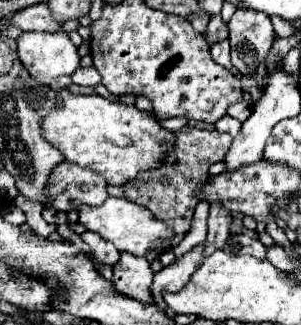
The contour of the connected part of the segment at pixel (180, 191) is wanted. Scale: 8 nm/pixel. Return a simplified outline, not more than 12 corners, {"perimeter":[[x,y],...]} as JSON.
{"perimeter":[[183,127],[167,165],[127,183],[125,199],[189,231],[195,189],[223,161],[229,133]]}

